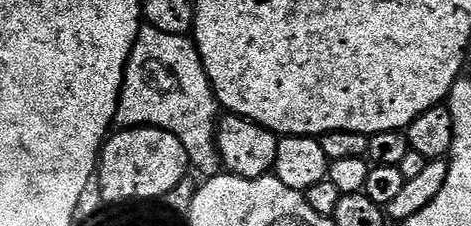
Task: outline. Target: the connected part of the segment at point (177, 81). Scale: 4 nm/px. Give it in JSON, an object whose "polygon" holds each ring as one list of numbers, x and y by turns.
{"polygon":[[154,26,144,27,135,39,131,57,127,59,115,124,120,129,150,126,169,130,181,138,191,155,192,165,196,169,199,167,203,174,211,174,221,164,217,143,220,116,220,103,216,100,195,40,187,34,167,32]]}

